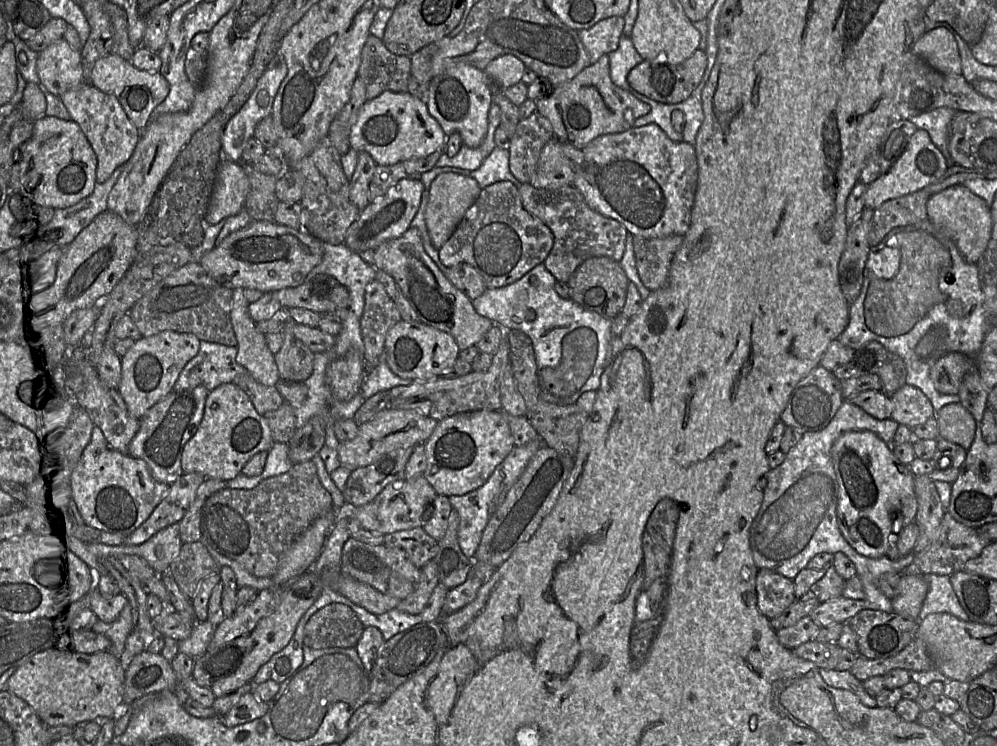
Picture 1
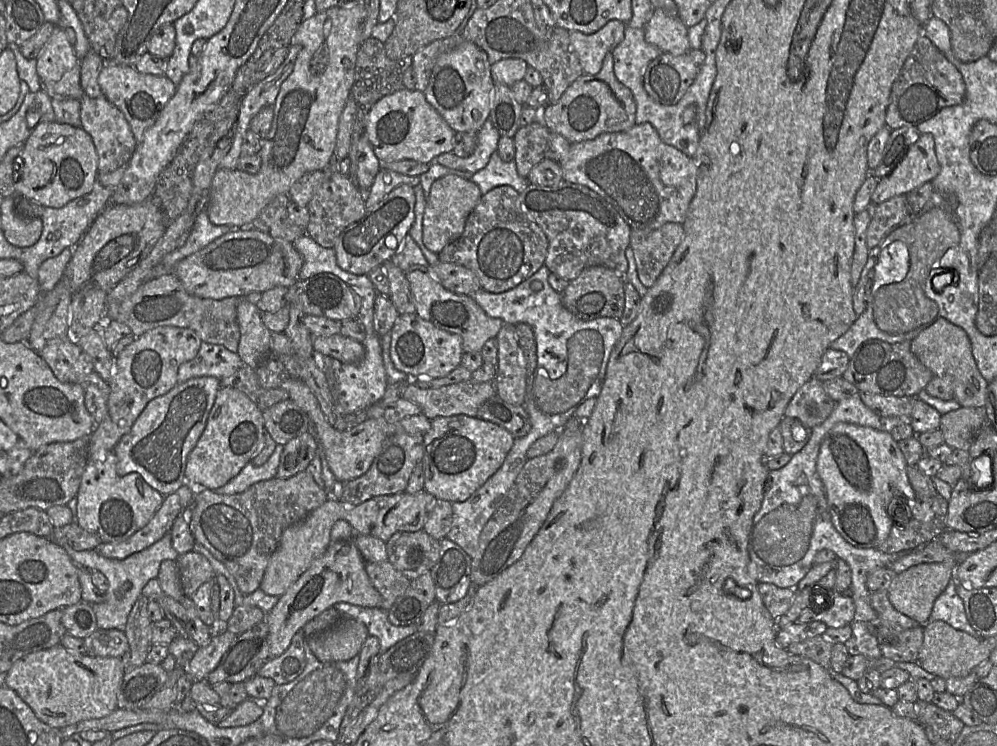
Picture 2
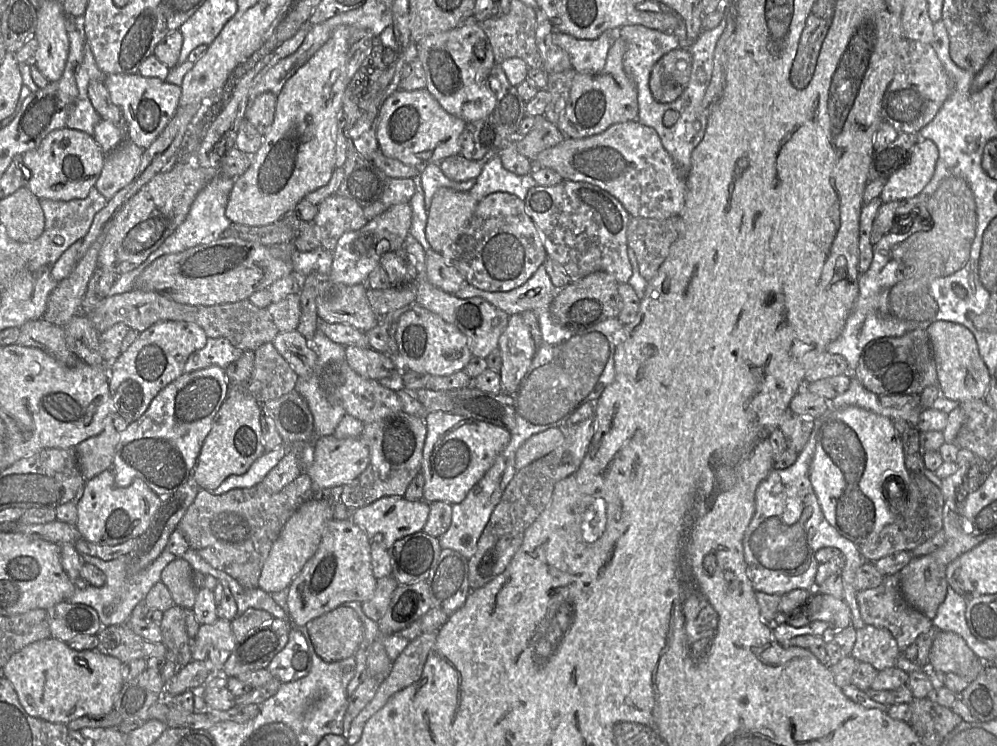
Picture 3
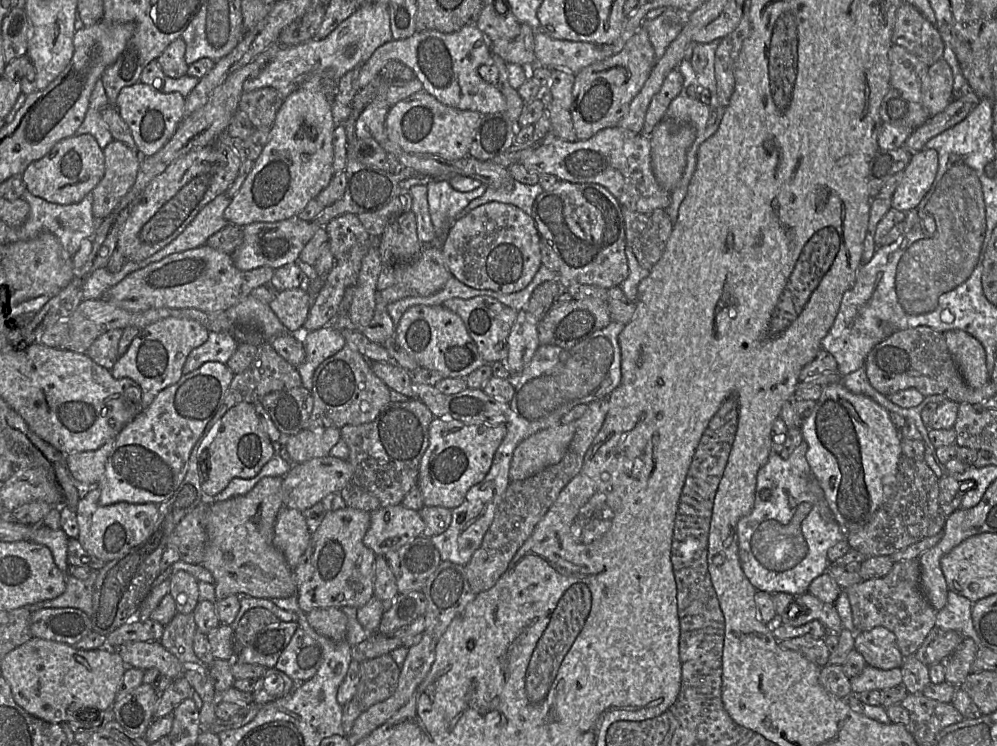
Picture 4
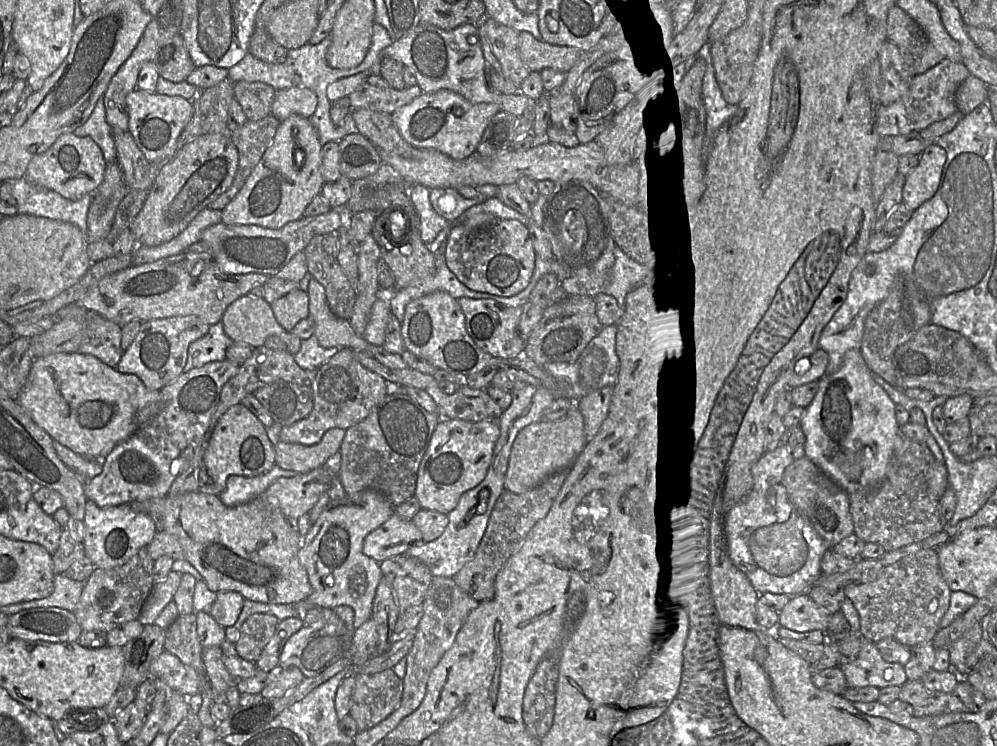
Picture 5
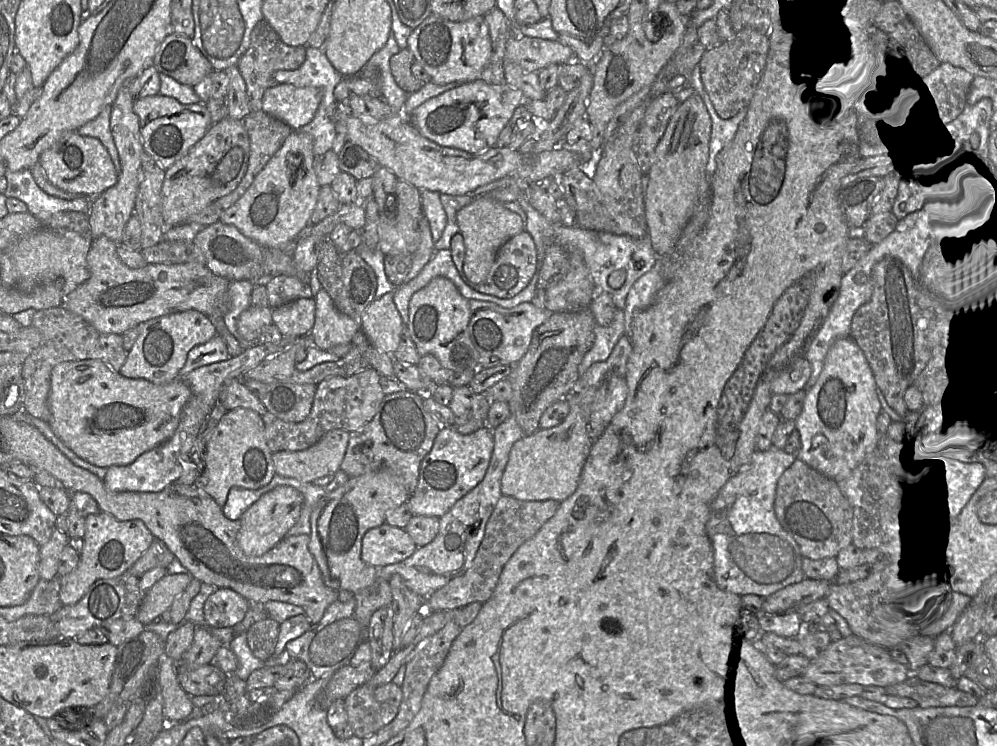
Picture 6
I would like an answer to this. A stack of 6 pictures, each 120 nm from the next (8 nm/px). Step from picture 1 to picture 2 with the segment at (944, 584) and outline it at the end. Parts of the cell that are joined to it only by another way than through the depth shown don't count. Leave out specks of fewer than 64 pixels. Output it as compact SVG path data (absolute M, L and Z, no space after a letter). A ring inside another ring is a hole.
M952 577L945 590L934 601L928 622L942 620L957 630L980 637L966 617L964 603L956 591L957 582Z

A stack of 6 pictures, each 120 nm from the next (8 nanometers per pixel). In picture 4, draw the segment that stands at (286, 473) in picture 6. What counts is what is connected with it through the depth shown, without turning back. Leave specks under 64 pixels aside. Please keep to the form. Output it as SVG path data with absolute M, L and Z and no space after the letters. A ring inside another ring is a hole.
M336 427L303 429L289 435L286 449L290 456L290 463L299 464L313 458L327 456L341 438L341 430Z

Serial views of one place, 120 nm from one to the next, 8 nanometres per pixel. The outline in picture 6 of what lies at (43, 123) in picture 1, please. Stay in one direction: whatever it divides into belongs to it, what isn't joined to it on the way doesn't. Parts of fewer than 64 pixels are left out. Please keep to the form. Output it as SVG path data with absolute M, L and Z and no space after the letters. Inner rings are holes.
M78 130L64 133L50 148L40 154L38 162L54 186L74 195L96 197L118 180L119 169L115 167L101 141L80 135Z

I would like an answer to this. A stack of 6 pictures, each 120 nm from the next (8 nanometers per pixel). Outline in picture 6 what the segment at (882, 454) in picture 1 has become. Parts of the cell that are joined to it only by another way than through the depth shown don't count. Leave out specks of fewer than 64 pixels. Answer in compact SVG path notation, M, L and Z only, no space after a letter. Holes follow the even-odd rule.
M851 336L836 340L826 355L817 381L807 388L802 412L795 420L796 430L801 437L798 459L833 479L847 476L873 451L879 438L891 423L890 417L883 411L881 397L885 400L860 347Z

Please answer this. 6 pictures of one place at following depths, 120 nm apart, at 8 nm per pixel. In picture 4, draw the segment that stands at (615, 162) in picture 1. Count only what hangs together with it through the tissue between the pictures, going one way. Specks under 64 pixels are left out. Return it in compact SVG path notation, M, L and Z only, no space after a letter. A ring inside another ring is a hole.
M617 125L601 129L586 140L570 142L558 137L551 139L533 149L518 163L539 174L552 174L559 180L600 184L631 211L647 213L656 209L665 210L671 202L671 192L660 186L652 170L650 136L633 133Z

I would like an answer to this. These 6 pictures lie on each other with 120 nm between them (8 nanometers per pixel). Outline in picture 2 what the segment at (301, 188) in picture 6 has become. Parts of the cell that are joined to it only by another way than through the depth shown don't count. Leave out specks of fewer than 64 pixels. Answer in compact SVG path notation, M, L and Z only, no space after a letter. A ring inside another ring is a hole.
M359 3L355 6L345 8L345 7L332 7L323 12L318 13L308 13L305 18L299 24L297 30L295 31L290 45L299 45L301 47L297 58L294 63L294 68L291 74L285 79L281 84L279 93L273 104L273 120L269 133L262 139L262 147L257 153L261 158L261 167L256 174L250 174L239 169L227 170L219 168L213 178L210 197L207 204L207 212L209 220L214 225L227 225L236 228L246 228L250 227L254 219L260 214L260 212L271 202L271 200L279 194L287 193L290 187L303 175L309 172L322 170L332 164L334 159L334 148L336 145L336 139L338 134L338 125L341 114L344 107L351 95L351 89L354 83L355 66L357 53L362 44L362 32L367 19L367 8L364 3Z

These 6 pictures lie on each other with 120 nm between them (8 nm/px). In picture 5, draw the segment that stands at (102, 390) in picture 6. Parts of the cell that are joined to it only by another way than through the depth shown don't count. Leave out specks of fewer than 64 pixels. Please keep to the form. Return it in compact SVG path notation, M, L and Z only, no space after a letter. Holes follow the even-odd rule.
M53 353L33 360L17 402L54 440L89 459L102 460L119 443L154 418L163 406L160 390L149 389L134 374L125 374L90 354Z

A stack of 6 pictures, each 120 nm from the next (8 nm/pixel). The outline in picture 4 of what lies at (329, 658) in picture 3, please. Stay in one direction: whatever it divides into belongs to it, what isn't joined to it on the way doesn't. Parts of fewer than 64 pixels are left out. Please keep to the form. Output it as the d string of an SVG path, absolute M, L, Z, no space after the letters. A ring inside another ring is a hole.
M328 607L313 609L307 613L307 621L322 636L333 641L346 639L348 618L340 608Z

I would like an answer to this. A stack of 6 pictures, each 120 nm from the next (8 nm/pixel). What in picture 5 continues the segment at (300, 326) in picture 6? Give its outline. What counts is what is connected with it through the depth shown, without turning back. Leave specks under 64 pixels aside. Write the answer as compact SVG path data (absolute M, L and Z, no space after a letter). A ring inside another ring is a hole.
M294 289L270 304L272 312L286 331L291 332L295 325L309 317L309 296L302 289Z

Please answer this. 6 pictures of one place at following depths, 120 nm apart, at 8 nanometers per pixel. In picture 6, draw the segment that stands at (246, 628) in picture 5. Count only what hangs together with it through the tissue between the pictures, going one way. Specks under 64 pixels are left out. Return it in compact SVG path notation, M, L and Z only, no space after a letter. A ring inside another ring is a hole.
M267 618L251 625L245 633L252 654L261 661L268 661L275 651L279 623Z

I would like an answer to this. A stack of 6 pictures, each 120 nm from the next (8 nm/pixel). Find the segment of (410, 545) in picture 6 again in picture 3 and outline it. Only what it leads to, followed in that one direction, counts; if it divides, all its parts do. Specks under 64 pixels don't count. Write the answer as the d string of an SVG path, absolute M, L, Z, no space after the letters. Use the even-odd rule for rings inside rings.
M385 496L351 512L351 519L371 540L379 541L389 549L399 539L424 529L430 513L430 503L425 500L410 501L405 497Z

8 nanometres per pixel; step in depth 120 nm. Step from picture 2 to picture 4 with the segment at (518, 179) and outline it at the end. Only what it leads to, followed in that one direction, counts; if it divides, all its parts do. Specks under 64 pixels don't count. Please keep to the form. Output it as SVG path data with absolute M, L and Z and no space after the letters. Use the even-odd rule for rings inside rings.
M515 181L512 191L487 187L485 193L479 198L472 200L459 216L464 216L471 210L493 201L514 205L532 216L533 203L543 191L544 189L539 183L526 185L519 181Z

